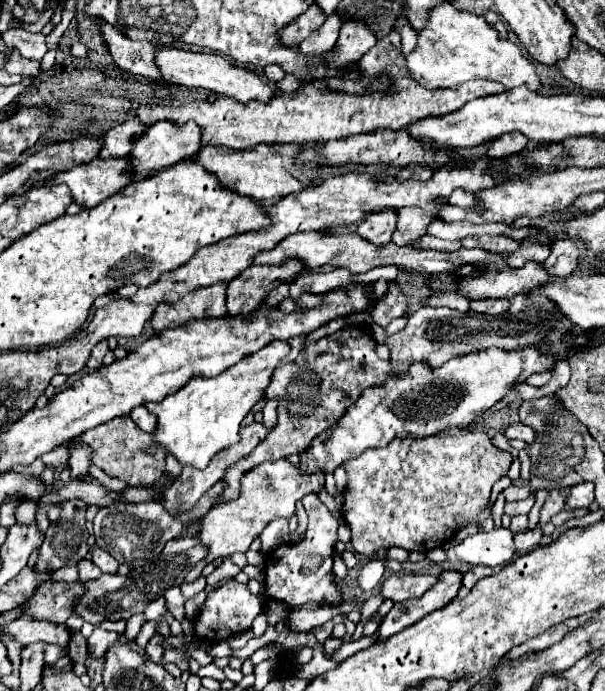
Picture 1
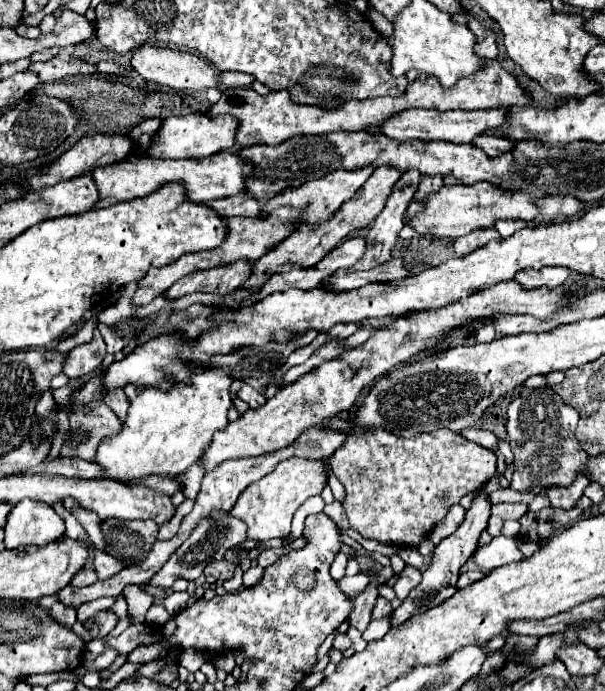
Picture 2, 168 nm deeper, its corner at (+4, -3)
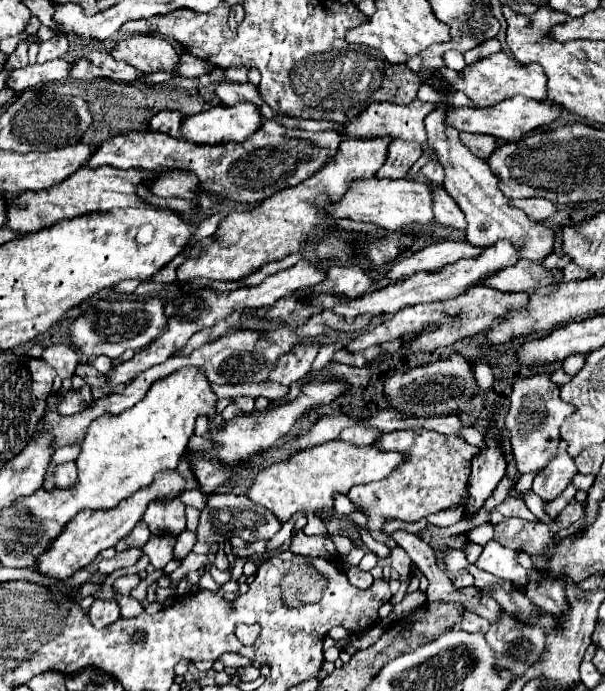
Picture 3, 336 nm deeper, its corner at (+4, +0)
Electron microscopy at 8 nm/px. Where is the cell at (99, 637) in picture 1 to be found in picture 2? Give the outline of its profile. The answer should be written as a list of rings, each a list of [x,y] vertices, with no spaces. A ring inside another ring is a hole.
[[[101,610],[93,616],[93,626],[91,626],[91,638],[105,638],[117,624],[117,616],[113,612]]]

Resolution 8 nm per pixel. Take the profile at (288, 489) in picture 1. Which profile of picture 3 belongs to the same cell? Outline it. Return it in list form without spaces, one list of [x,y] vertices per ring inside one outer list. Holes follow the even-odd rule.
[[[327,441],[323,445],[299,451],[295,457],[275,463],[265,471],[259,471],[247,489],[247,497],[269,509],[281,523],[289,521],[295,513],[307,511],[331,511],[333,495],[347,493],[353,485],[365,485],[385,479],[399,463],[401,453],[383,453],[375,447],[355,447],[345,441]]]

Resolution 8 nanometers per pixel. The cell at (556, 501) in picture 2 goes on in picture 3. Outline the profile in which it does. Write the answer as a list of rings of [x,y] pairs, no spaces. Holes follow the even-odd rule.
[[[561,441],[559,455],[551,461],[551,467],[547,467],[543,475],[535,475],[533,491],[543,501],[553,501],[571,485],[575,475],[577,475],[577,467],[575,467],[575,461],[567,453],[567,441]]]

